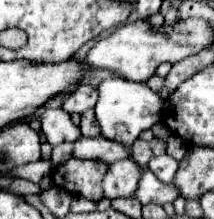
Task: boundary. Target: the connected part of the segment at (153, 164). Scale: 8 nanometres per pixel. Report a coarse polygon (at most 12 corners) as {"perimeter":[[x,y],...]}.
{"perimeter":[[168,154],[154,156],[148,168],[160,182],[172,182],[178,162]]}

